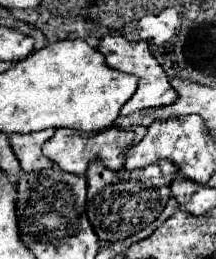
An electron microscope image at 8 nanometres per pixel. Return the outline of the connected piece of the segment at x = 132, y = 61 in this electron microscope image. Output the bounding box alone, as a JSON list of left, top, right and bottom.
[97,36,177,116]

